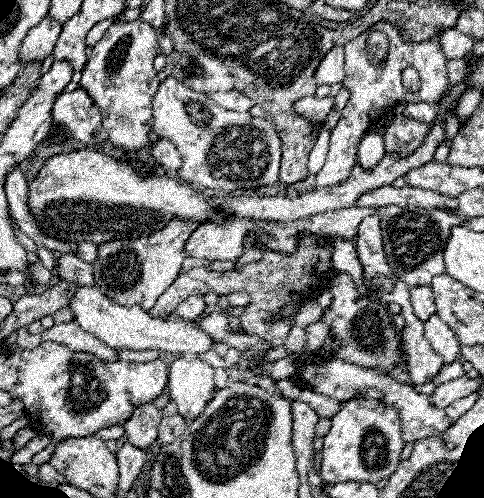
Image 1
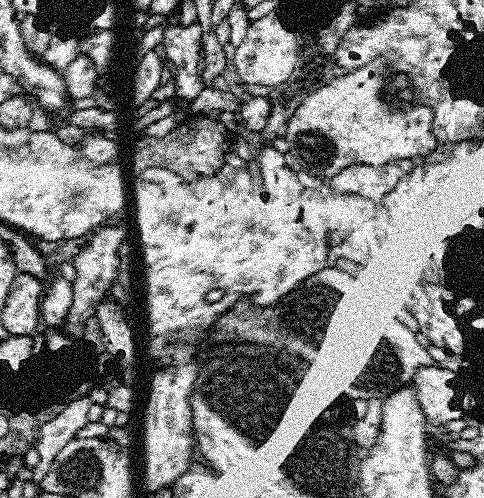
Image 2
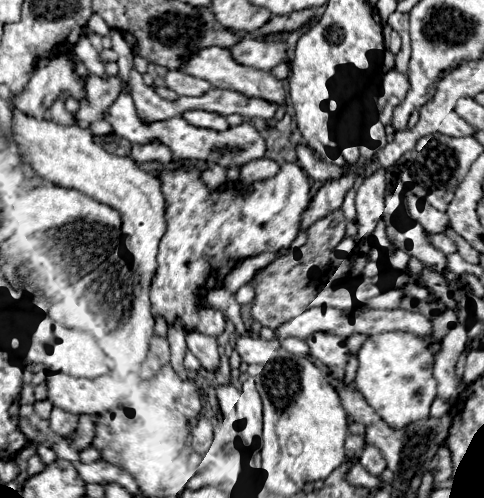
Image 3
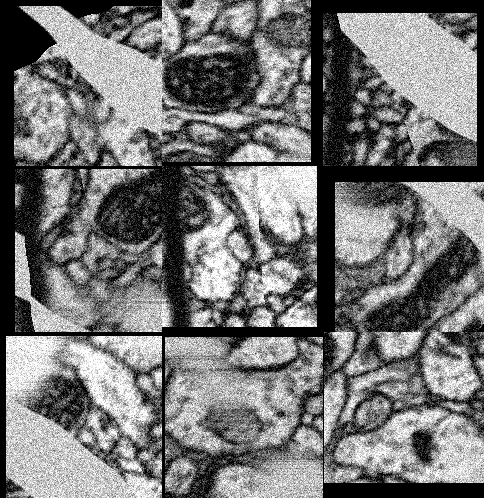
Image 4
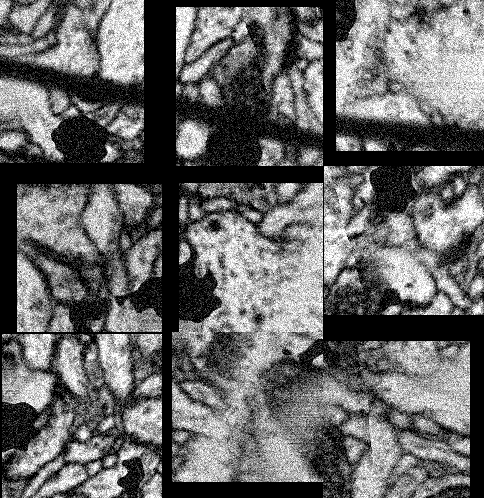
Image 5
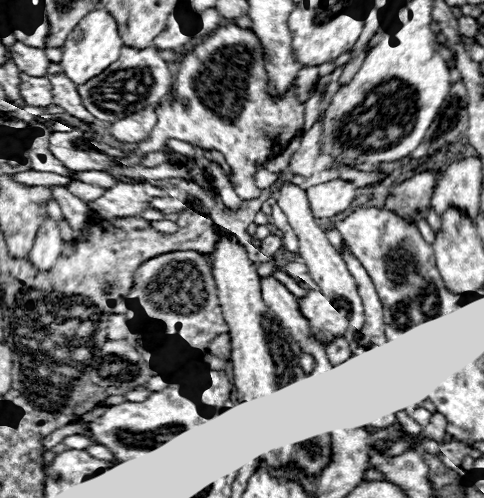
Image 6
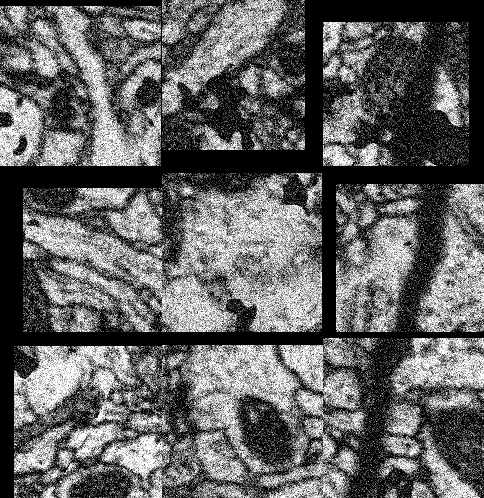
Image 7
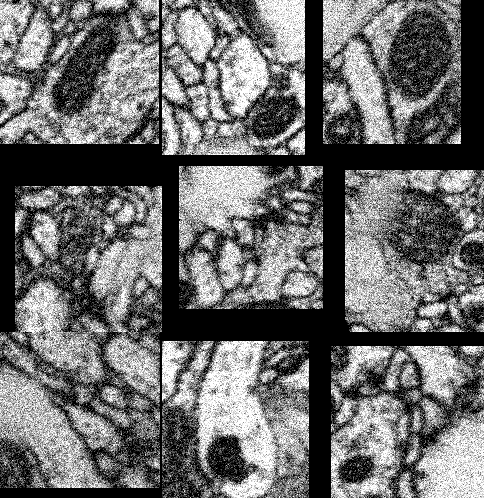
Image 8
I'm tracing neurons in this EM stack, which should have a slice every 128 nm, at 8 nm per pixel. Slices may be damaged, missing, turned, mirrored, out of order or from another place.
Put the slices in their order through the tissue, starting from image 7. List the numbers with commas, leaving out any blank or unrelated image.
7, 5, 2, 3, 4, 1, 6, 8

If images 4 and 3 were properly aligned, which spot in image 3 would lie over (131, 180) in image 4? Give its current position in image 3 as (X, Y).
(302, 416)

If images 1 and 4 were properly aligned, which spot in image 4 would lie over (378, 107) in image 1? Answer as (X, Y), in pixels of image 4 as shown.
(253, 380)

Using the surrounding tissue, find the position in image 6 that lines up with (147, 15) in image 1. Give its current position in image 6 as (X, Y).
(89, 432)

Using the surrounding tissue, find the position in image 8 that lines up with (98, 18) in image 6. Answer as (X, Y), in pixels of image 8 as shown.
(248, 32)

